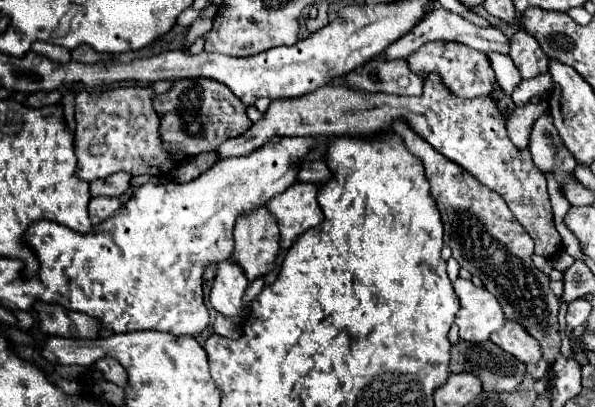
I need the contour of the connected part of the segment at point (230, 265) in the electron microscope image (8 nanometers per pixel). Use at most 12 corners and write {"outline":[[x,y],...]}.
{"outline":[[232,259],[216,263],[210,291],[214,309],[242,311],[248,279]]}

